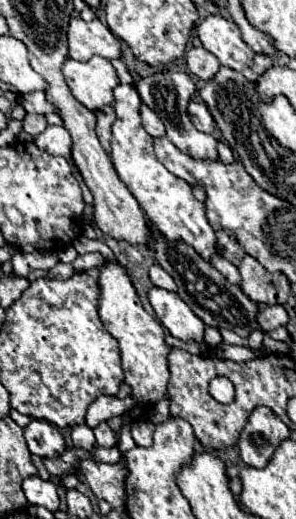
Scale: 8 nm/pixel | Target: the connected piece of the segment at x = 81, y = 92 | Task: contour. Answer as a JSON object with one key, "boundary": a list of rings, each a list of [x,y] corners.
{"boundary":[[[92,56],[86,62],[68,58],[62,66],[62,74],[76,100],[80,100],[88,110],[96,112],[114,104],[112,88],[118,84],[118,76],[110,60],[102,56]]]}

